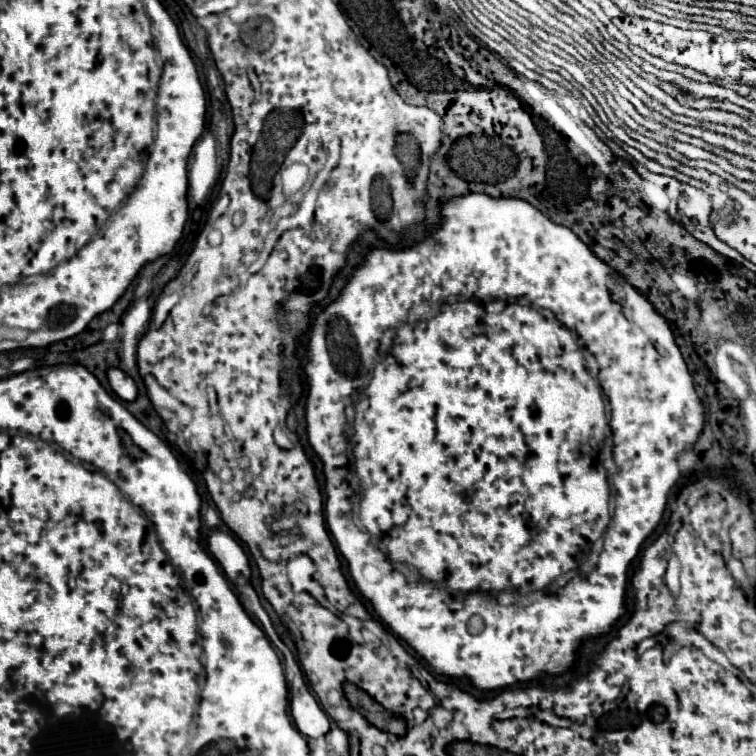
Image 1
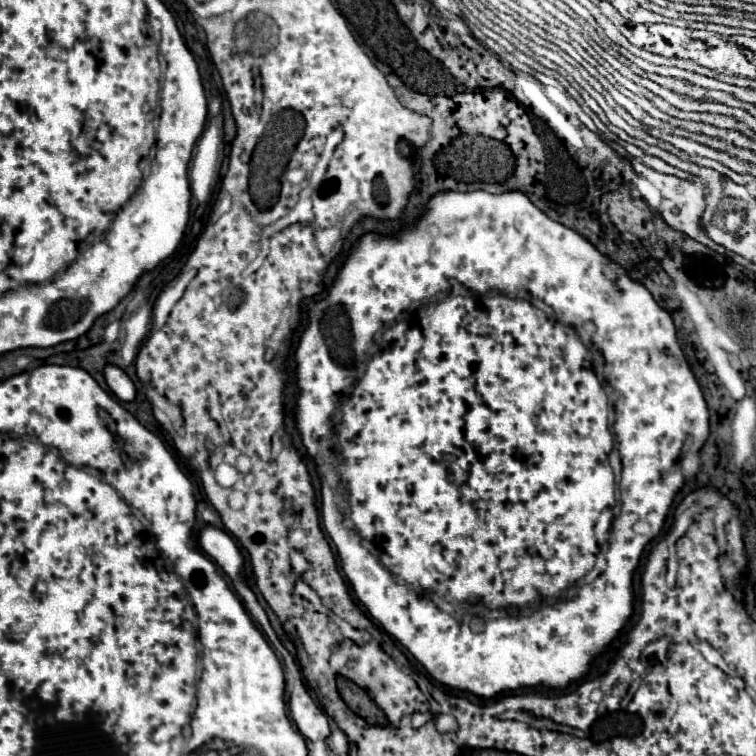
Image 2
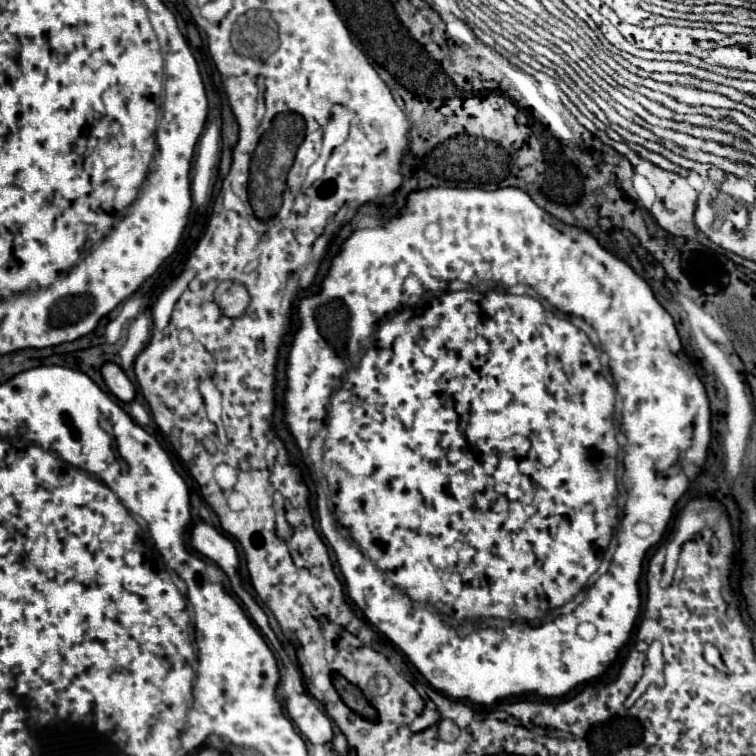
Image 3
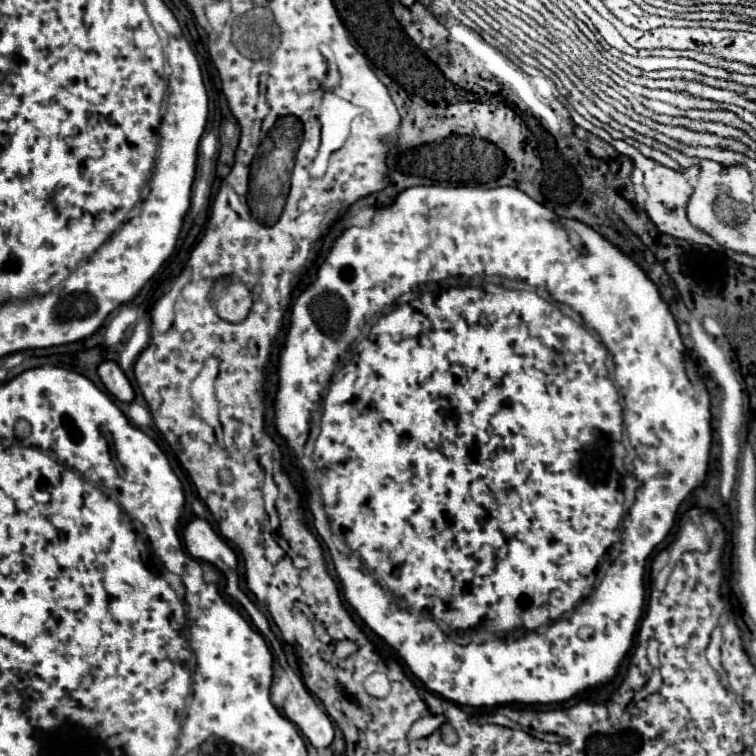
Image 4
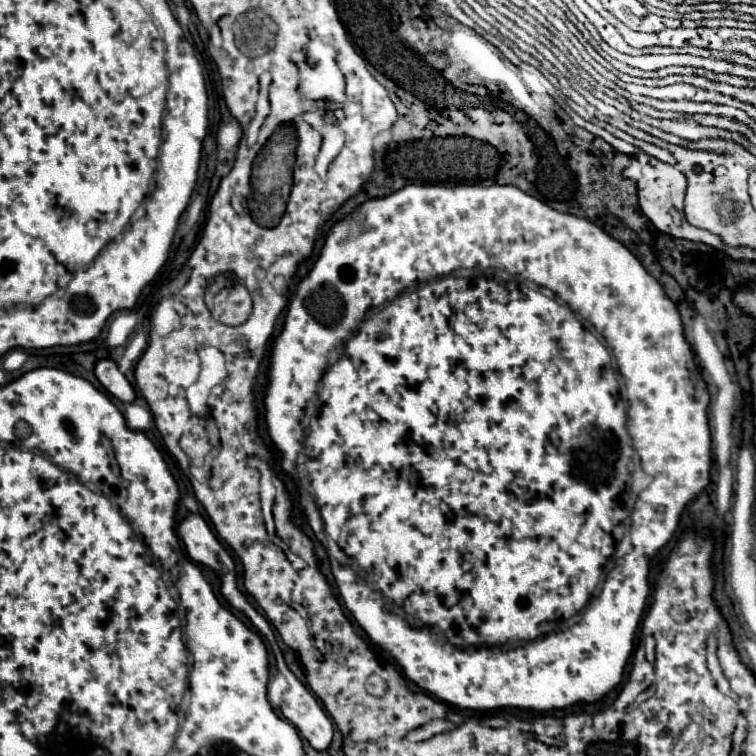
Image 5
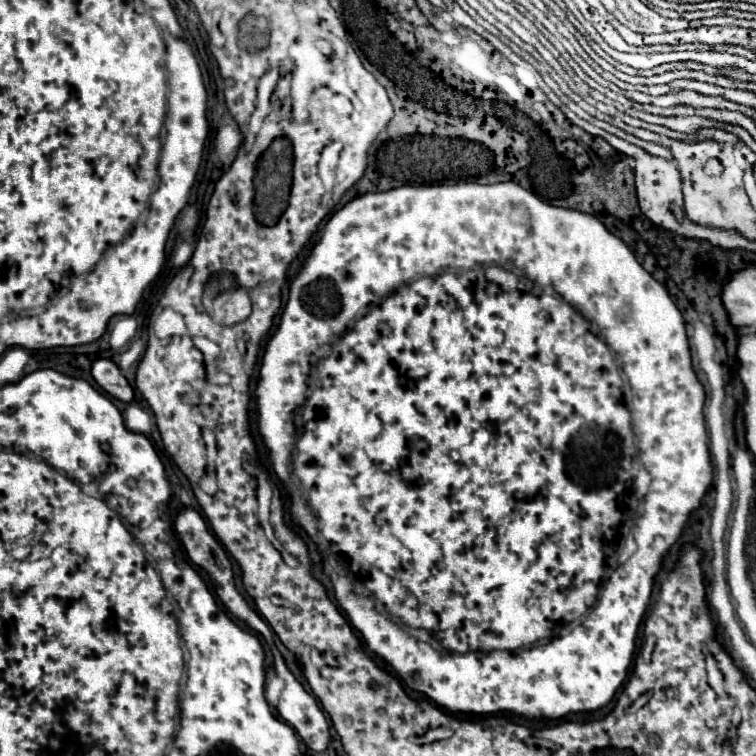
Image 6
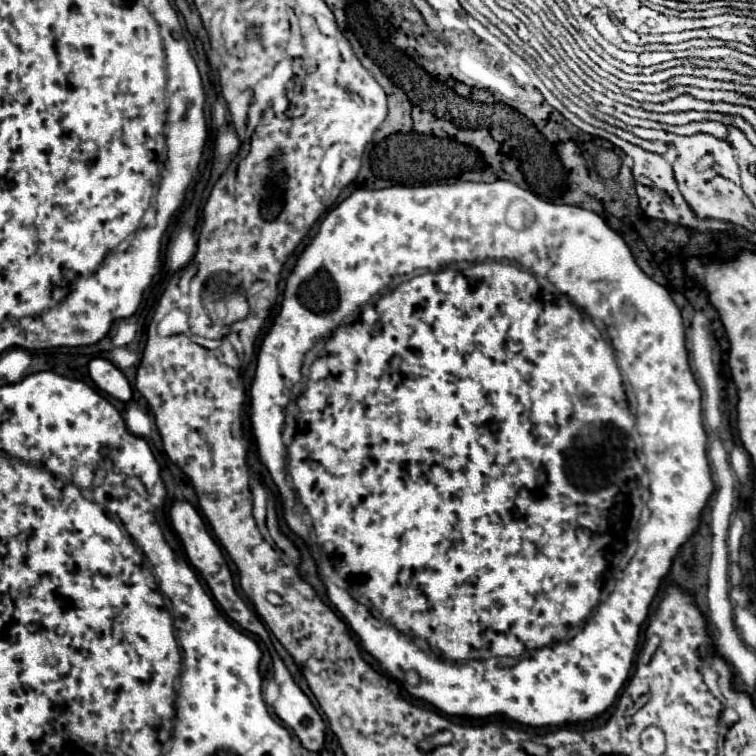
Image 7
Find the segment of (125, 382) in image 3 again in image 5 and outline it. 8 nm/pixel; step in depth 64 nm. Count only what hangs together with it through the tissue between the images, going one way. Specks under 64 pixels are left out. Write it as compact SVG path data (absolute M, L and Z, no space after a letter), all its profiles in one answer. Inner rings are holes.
M100 360L96 364L96 378L100 380L100 384L118 400L122 402L134 402L134 388L130 386L130 382L126 380L126 376L118 370L114 360Z

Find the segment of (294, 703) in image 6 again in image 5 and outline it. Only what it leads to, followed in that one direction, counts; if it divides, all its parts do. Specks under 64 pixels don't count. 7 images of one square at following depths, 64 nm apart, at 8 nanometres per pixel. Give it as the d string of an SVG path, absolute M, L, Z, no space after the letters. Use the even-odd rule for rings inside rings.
M292 680L290 690L282 698L280 712L298 728L298 732L310 742L314 750L326 750L330 746L334 732L332 720L320 708L316 698L306 690L306 686Z

